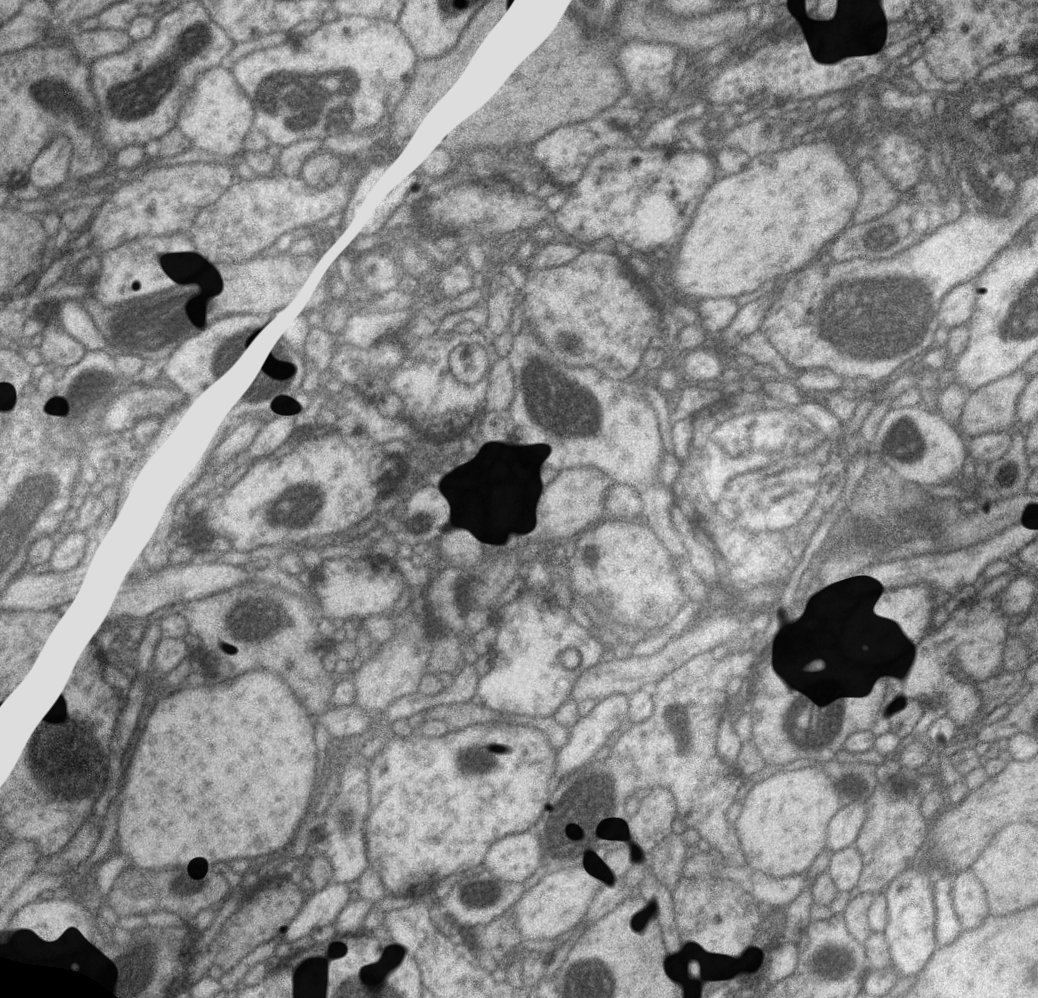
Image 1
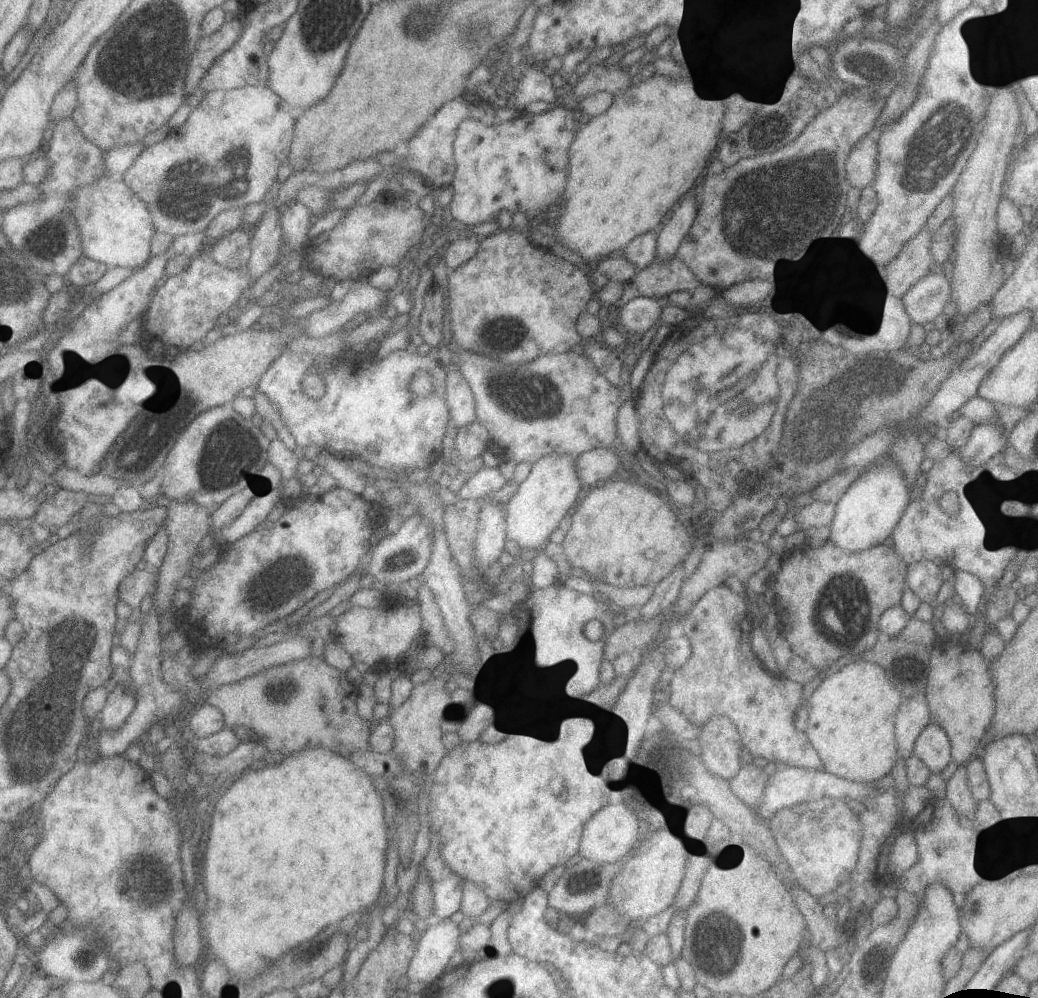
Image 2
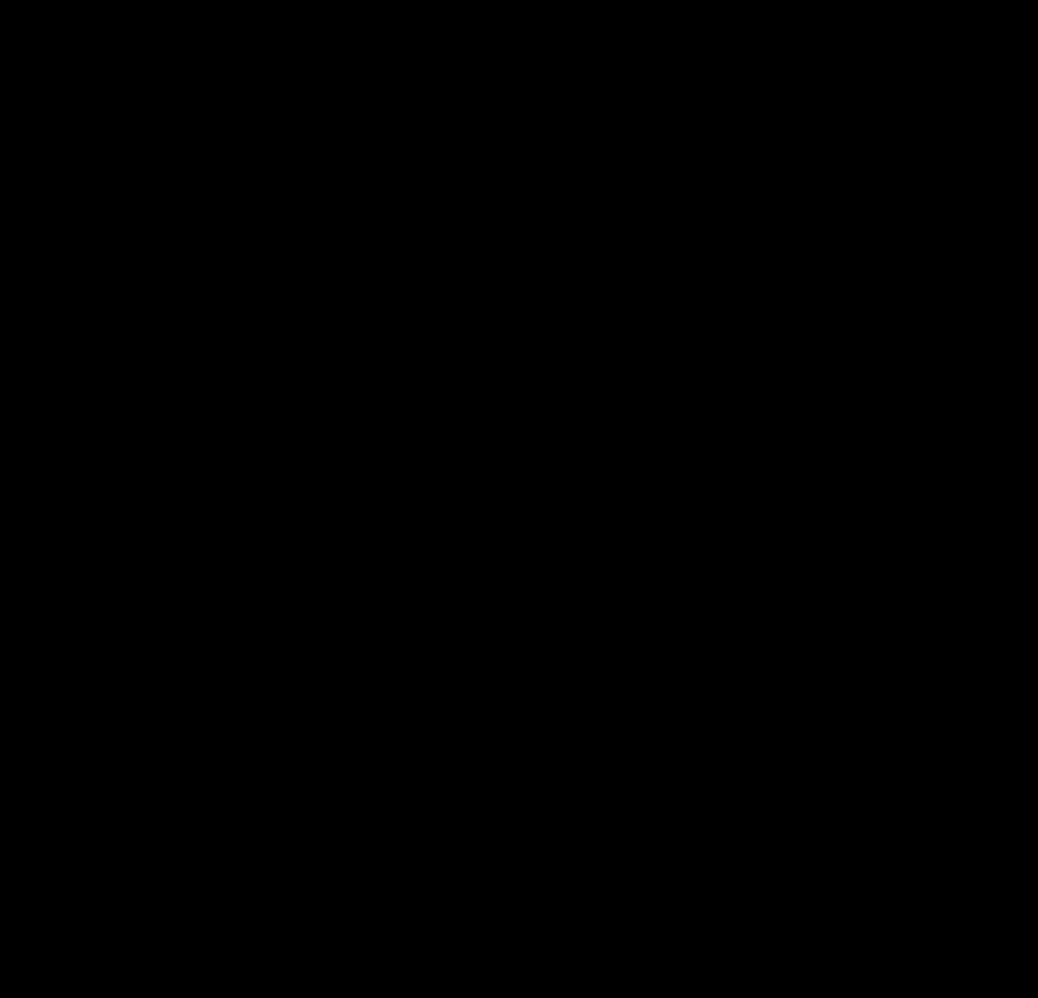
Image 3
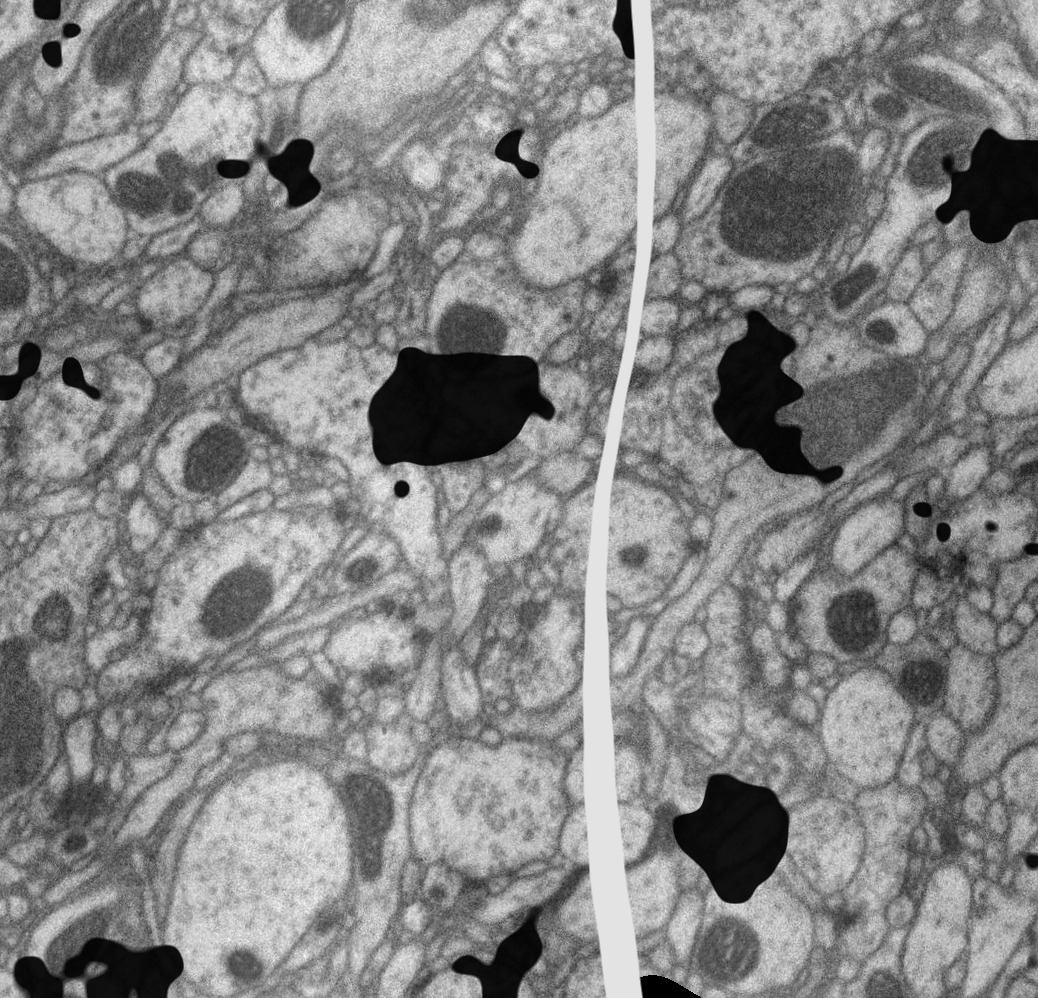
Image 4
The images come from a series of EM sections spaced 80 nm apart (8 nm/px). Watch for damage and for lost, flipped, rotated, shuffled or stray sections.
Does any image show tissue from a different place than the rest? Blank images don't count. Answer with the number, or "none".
none

